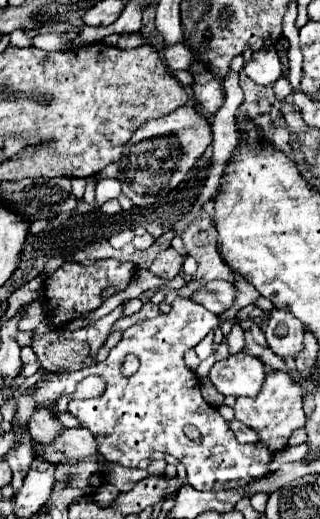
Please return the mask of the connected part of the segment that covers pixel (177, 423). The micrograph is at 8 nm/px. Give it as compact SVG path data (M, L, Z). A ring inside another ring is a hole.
M184 298L172 302L172 312L142 320L124 330L122 340L110 350L104 362L92 364L78 372L46 374L46 380L38 380L30 388L34 400L42 400L40 408L54 406L54 400L62 394L74 392L76 384L88 374L102 376L106 390L92 400L70 400L68 412L78 416L80 424L88 428L96 442L98 452L106 462L120 466L138 466L140 460L150 458L154 452L166 452L178 458L186 469L187 481L198 490L220 492L230 488L242 488L252 480L262 478L274 458L274 452L266 444L240 444L236 442L228 422L212 408L200 394L200 380L184 364L186 350L194 348L208 332L220 326L220 318L206 312L200 304ZM126 354L134 354L140 360L140 368L132 376L122 374L122 362ZM196 426L202 440L190 440L184 430Z

